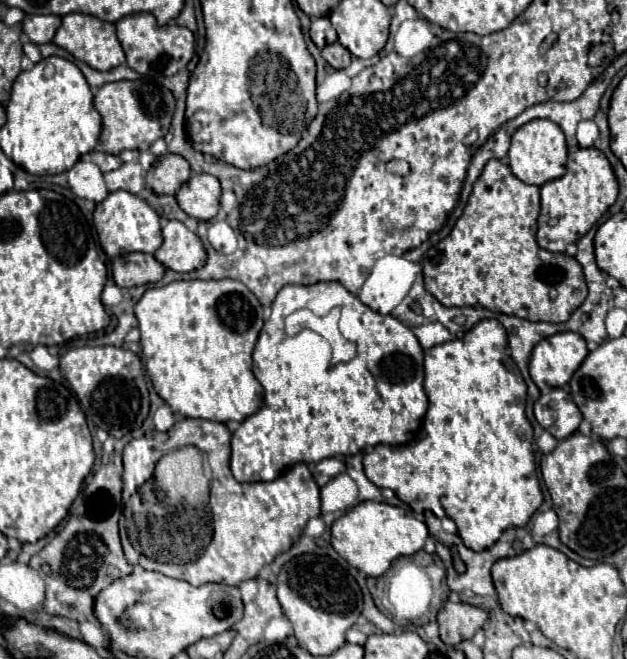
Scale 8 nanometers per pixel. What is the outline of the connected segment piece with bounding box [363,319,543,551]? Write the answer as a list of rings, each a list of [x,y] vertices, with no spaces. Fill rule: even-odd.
[[[483,319],[467,331],[465,337],[427,349],[423,387],[429,397],[425,435],[405,445],[373,447],[363,455],[365,475],[377,487],[393,489],[414,512],[430,510],[438,518],[443,518],[447,511],[447,515],[457,523],[463,543],[473,551],[483,551],[491,547],[505,529],[525,527],[543,503],[531,439],[519,437],[519,431],[523,431],[525,437],[531,437],[533,427],[525,417],[527,385],[513,359],[507,355],[505,327],[497,319]]]

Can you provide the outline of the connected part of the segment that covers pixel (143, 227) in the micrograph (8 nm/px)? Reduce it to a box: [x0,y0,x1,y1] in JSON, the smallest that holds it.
[93,191,163,257]

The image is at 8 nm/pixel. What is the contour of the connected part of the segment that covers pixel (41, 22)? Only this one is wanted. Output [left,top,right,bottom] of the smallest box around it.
[21,15,59,43]

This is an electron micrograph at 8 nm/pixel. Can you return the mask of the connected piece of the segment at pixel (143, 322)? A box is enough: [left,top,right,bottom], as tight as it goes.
[135,281,263,423]

